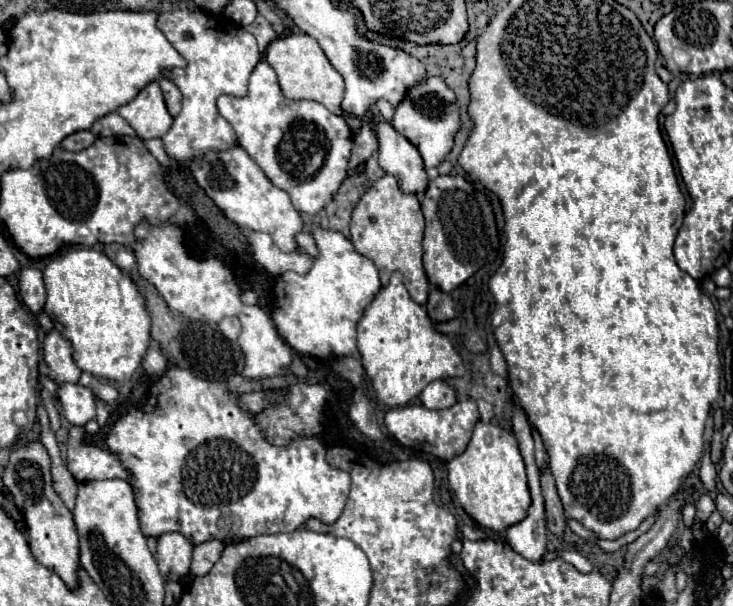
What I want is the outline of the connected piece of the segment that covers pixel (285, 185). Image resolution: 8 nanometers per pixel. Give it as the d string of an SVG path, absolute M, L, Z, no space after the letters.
M266 60L256 64L248 94L244 98L220 96L218 112L234 128L238 144L254 158L270 182L290 194L298 212L312 216L332 202L346 178L352 148L352 132L342 116L328 112L318 102L284 98L276 72Z

